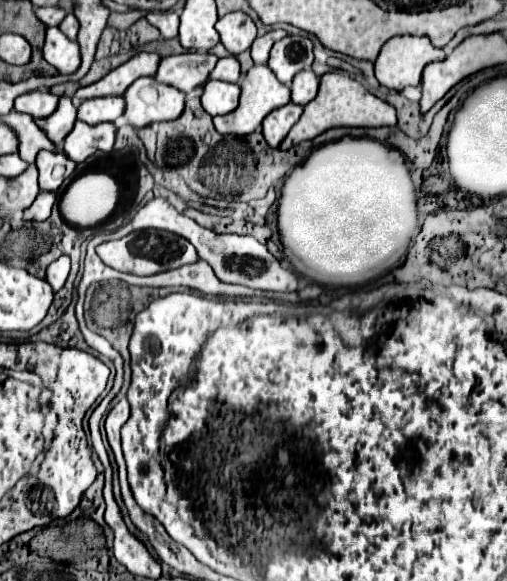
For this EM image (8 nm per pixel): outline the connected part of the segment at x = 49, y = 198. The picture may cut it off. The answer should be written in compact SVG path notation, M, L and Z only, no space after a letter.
M40 191L36 201L24 211L24 219L26 221L46 221L52 213L52 205L56 201L56 195L54 193L48 193L48 191Z

